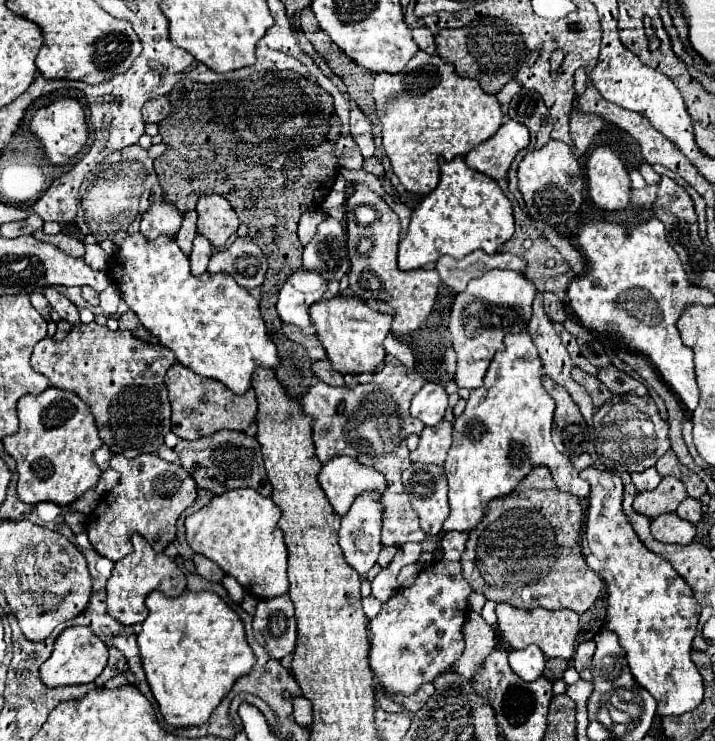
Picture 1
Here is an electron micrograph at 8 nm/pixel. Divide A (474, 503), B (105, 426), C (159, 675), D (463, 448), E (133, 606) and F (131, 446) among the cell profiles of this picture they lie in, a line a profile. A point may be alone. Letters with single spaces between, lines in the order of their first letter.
A D
B F
C
E

